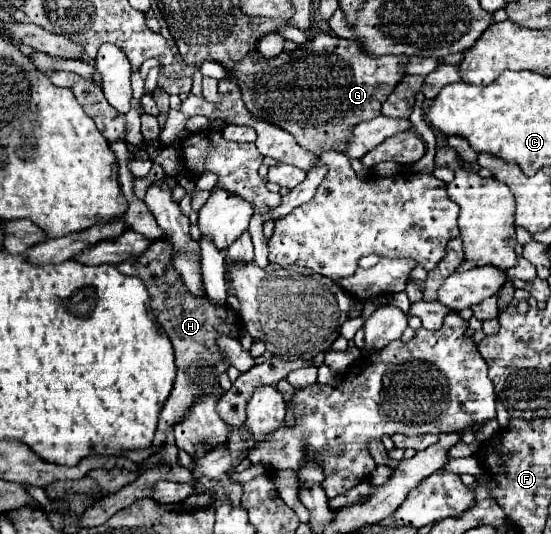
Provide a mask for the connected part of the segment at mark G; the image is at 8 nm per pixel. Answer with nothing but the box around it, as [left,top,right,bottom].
[236,34,408,156]

